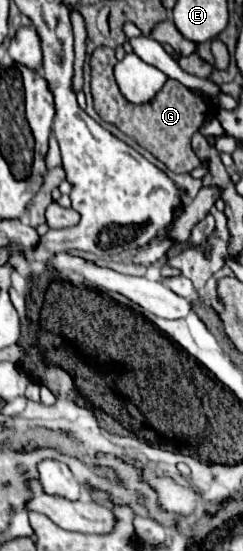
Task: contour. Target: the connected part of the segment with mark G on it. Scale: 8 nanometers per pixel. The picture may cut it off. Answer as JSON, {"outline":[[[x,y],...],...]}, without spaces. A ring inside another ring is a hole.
{"outline":[[[98,47],[92,53],[90,67],[92,67],[92,99],[94,99],[94,109],[96,113],[108,121],[114,123],[122,133],[132,137],[140,147],[150,151],[156,159],[160,159],[170,171],[174,173],[190,173],[192,169],[198,167],[198,157],[192,151],[192,135],[200,129],[200,125],[212,115],[210,105],[188,91],[182,83],[170,79],[162,91],[156,93],[156,97],[148,103],[134,105],[126,101],[124,95],[120,95],[118,85],[114,85],[114,69],[116,59],[114,59],[114,49],[110,47]]]}

